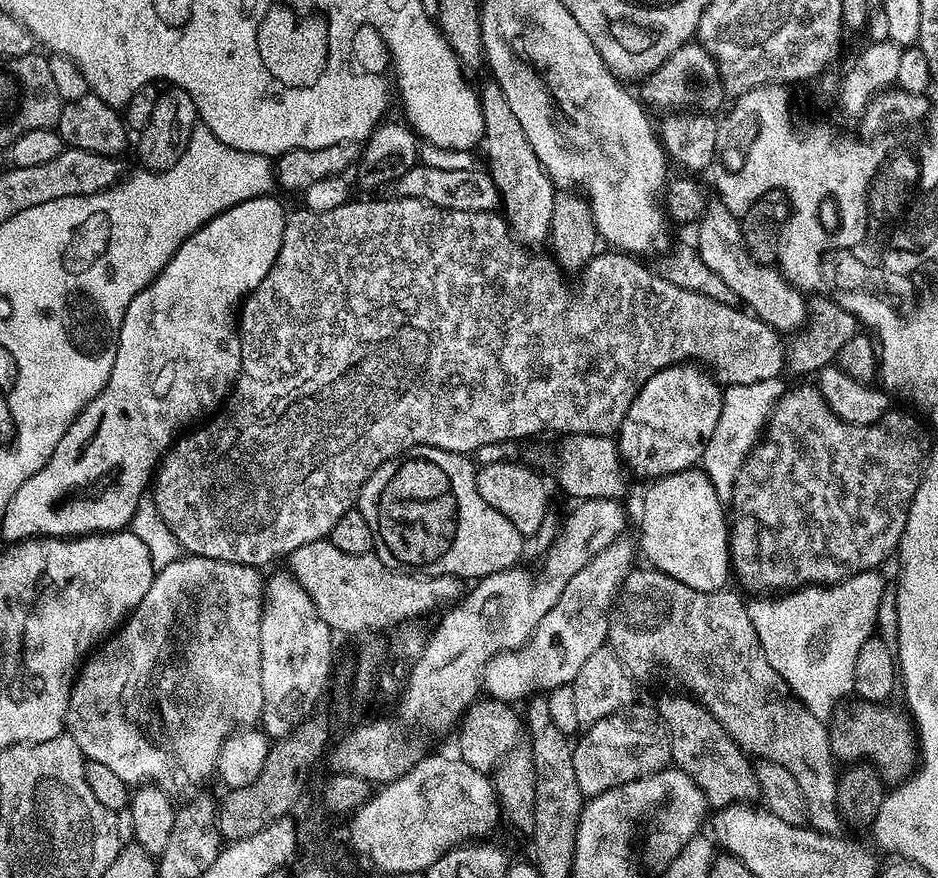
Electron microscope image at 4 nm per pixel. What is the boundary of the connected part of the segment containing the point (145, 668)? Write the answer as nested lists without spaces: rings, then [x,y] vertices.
[[[191,554],[181,555],[179,560],[170,562],[170,566],[159,569],[150,582],[150,590],[138,602],[132,615],[120,625],[115,634],[109,635],[83,661],[82,667],[76,674],[76,682],[72,686],[70,702],[66,710],[64,727],[67,735],[78,742],[82,754],[88,760],[102,762],[122,782],[130,786],[155,785],[171,796],[178,796],[202,783],[216,772],[216,762],[220,757],[221,747],[235,731],[244,727],[253,727],[264,712],[262,696],[262,614],[264,613],[265,577],[255,568],[234,562],[218,562],[214,558],[202,558]]]

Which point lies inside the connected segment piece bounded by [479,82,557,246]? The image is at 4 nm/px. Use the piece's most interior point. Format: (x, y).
(527, 193)

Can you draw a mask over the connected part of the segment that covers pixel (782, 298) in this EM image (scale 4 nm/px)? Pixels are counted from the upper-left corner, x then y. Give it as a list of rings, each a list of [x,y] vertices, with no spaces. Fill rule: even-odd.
[[[709,203],[694,231],[696,231],[694,249],[697,255],[710,270],[718,274],[722,282],[733,291],[735,299],[751,315],[757,316],[781,334],[795,334],[805,327],[810,315],[810,304],[805,293],[797,288],[779,267],[759,264],[748,253],[741,221],[733,212],[726,210],[724,204]]]

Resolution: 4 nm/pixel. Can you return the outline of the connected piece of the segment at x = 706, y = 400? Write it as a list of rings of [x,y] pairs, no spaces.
[[[685,362],[672,364],[669,368],[654,373],[638,390],[630,410],[626,410],[626,418],[622,418],[618,433],[620,459],[623,467],[633,476],[659,478],[666,474],[674,474],[678,470],[695,468],[704,459],[706,442],[710,442],[710,434],[714,434],[714,426],[718,426],[718,414],[722,410],[724,393],[711,371],[705,370],[699,363]]]

